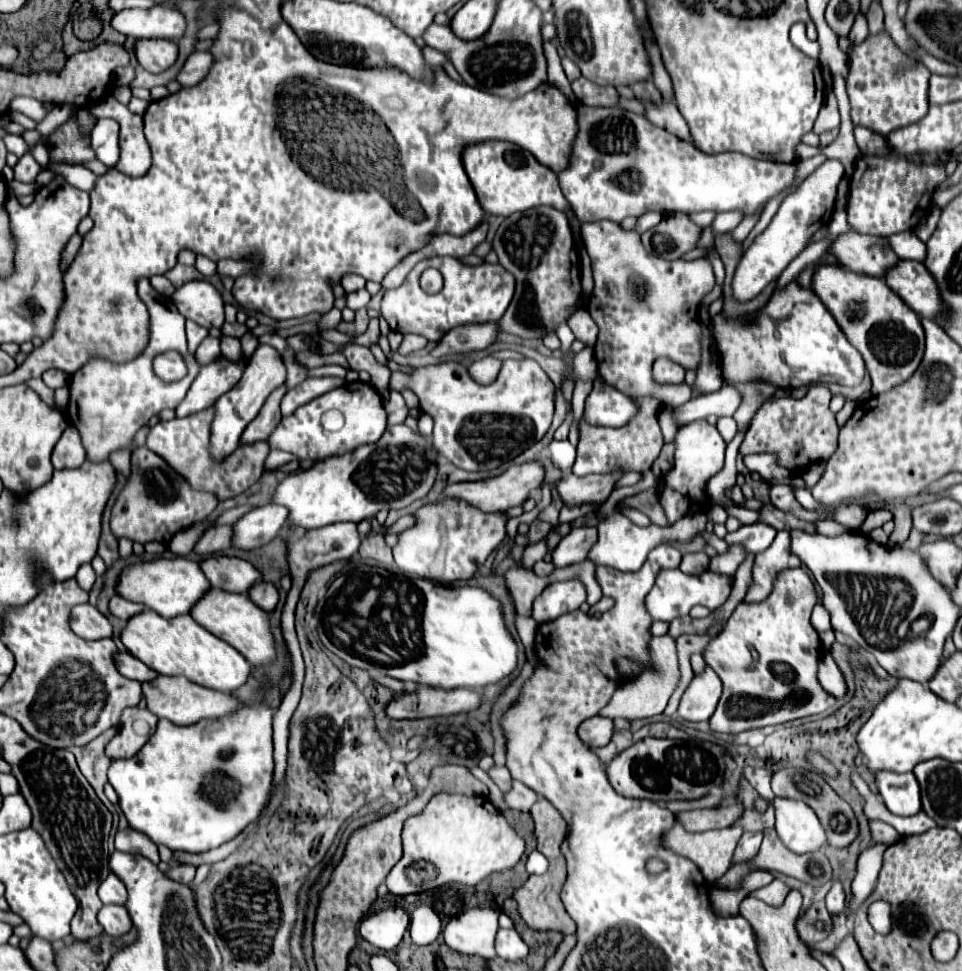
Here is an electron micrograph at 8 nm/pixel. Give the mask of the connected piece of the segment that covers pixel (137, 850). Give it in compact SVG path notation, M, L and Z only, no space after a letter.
M127 828L123 832L117 832L115 836L115 848L119 852L131 852L131 854L141 854L145 858L149 858L153 864L159 864L159 852L157 846L151 842L151 838L147 838L145 834Z

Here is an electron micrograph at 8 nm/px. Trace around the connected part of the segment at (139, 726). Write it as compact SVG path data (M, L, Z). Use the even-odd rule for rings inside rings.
M127 708L121 714L117 734L113 736L113 740L105 748L107 756L111 756L111 760L131 758L135 752L139 752L145 746L145 742L149 740L149 736L155 730L157 720L159 718L147 710Z

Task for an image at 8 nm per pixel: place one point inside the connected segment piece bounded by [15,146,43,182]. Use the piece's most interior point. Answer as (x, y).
(27, 169)

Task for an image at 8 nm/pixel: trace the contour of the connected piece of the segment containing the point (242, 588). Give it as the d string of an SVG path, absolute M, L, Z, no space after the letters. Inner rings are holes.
M213 556L203 560L201 568L213 588L235 594L249 594L249 590L263 580L261 572L251 562L241 558Z

